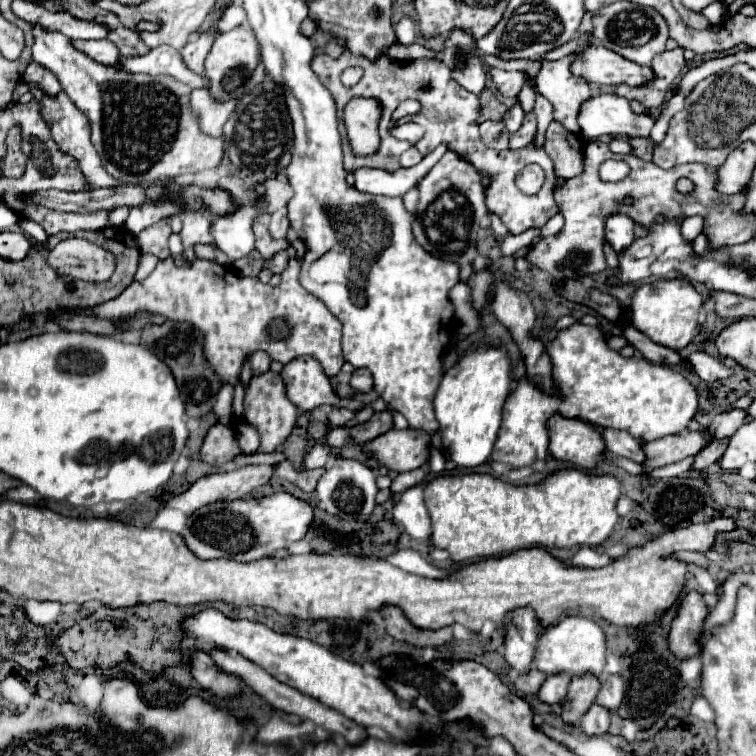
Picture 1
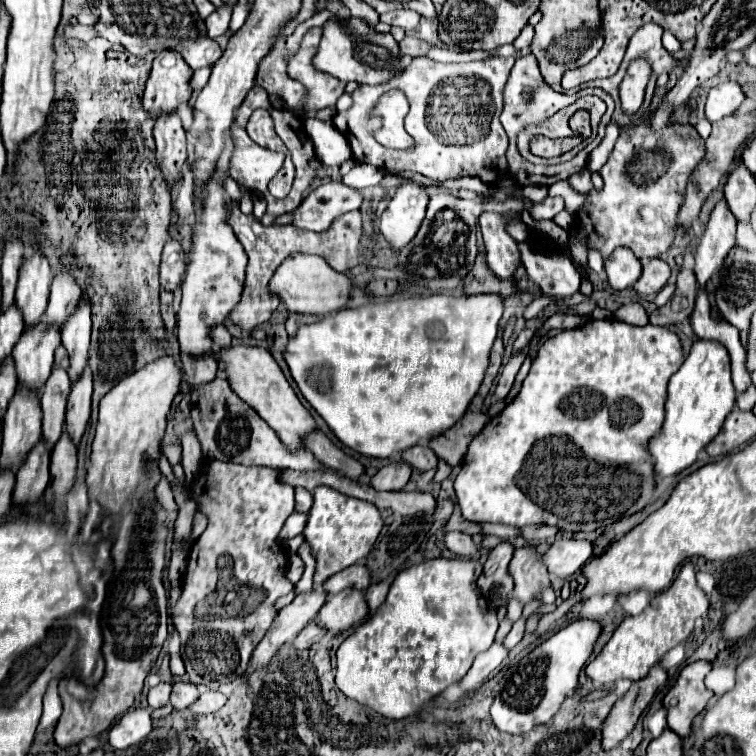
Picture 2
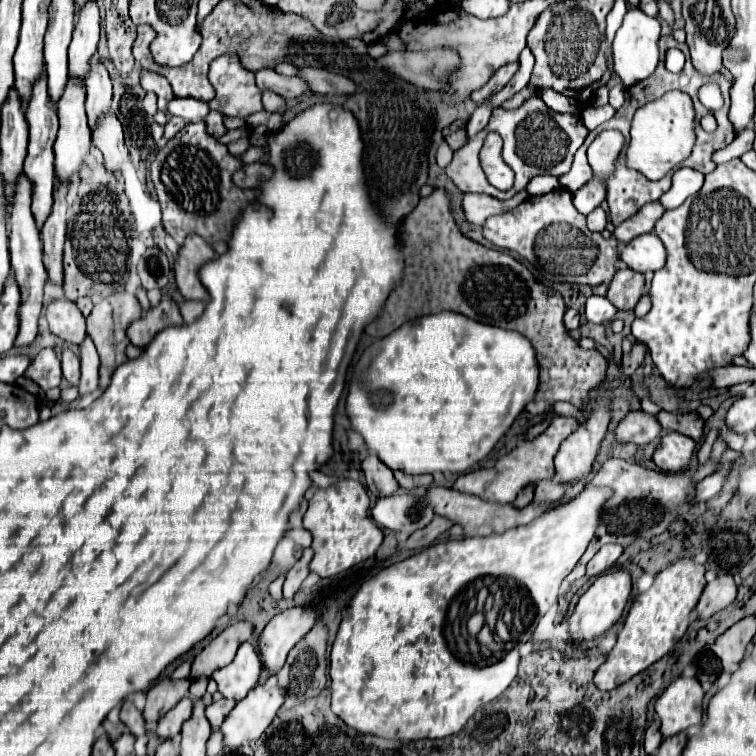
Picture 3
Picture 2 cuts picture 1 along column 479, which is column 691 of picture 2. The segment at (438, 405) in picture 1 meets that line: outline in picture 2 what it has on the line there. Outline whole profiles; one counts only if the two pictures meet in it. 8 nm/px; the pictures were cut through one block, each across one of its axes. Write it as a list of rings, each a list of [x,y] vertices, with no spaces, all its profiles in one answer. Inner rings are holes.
[[[714,340],[694,342],[682,368],[670,378],[668,396],[664,402],[664,424],[660,432],[650,438],[648,452],[654,464],[654,482],[674,476],[692,466],[700,454],[720,432],[726,416],[734,408],[734,386],[730,378],[728,350]]]

